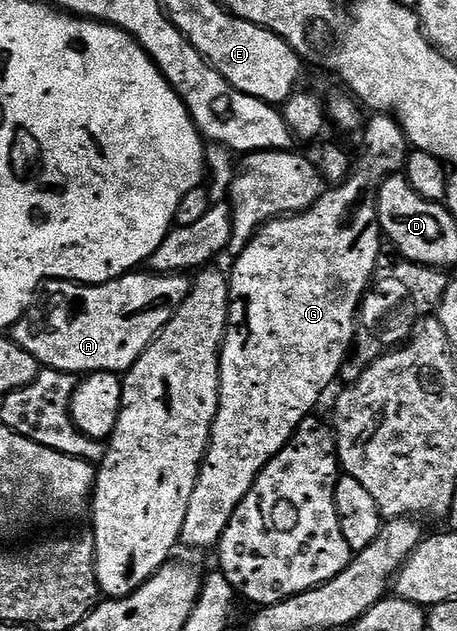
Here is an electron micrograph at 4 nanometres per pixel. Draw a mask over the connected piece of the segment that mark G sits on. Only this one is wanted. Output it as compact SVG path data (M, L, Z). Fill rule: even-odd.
M375 113L372 119L365 123L363 135L363 156L354 160L351 173L342 183L324 190L318 201L307 211L301 211L297 215L285 215L277 219L270 219L268 223L256 231L244 251L238 252L234 257L235 268L229 271L229 282L231 285L231 300L229 301L229 317L227 318L227 332L223 338L223 346L219 349L219 404L215 420L211 426L211 440L207 446L207 455L203 458L203 464L197 477L197 485L193 485L193 497L189 497L189 509L185 509L185 525L181 525L179 534L182 546L187 547L211 547L218 548L219 539L225 533L225 525L229 525L229 517L241 505L245 493L257 481L261 469L285 449L285 445L294 437L295 430L299 428L299 422L308 418L311 411L319 403L319 398L331 387L331 382L340 378L340 371L352 350L351 342L355 339L355 310L359 307L359 298L367 287L367 282L372 282L376 274L376 266L380 262L379 239L381 243L381 232L377 226L375 217L375 196L380 183L389 175L402 172L407 166L409 144L407 135L401 129L399 122L386 113Z

